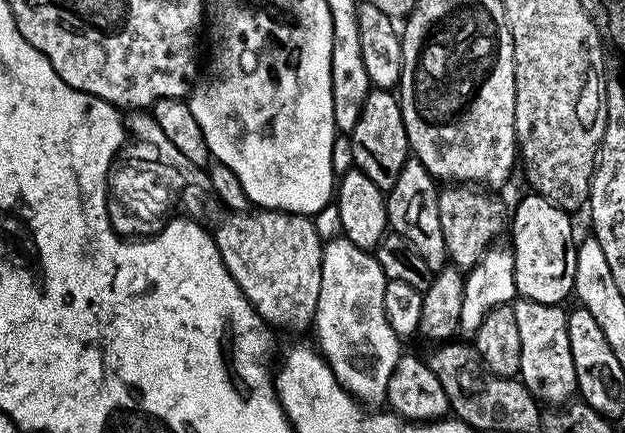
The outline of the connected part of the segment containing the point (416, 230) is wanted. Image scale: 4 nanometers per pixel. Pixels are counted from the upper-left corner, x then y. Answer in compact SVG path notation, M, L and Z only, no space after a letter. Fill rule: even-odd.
M411 157L403 165L403 169L395 181L395 185L385 196L385 208L387 209L387 217L389 218L389 227L396 234L402 235L407 241L411 241L411 246L415 248L415 253L419 253L419 257L423 257L423 261L427 261L427 265L434 273L440 271L447 263L443 229L439 226L438 190L438 180L434 179L433 174L427 169L427 165L423 165L418 159Z

